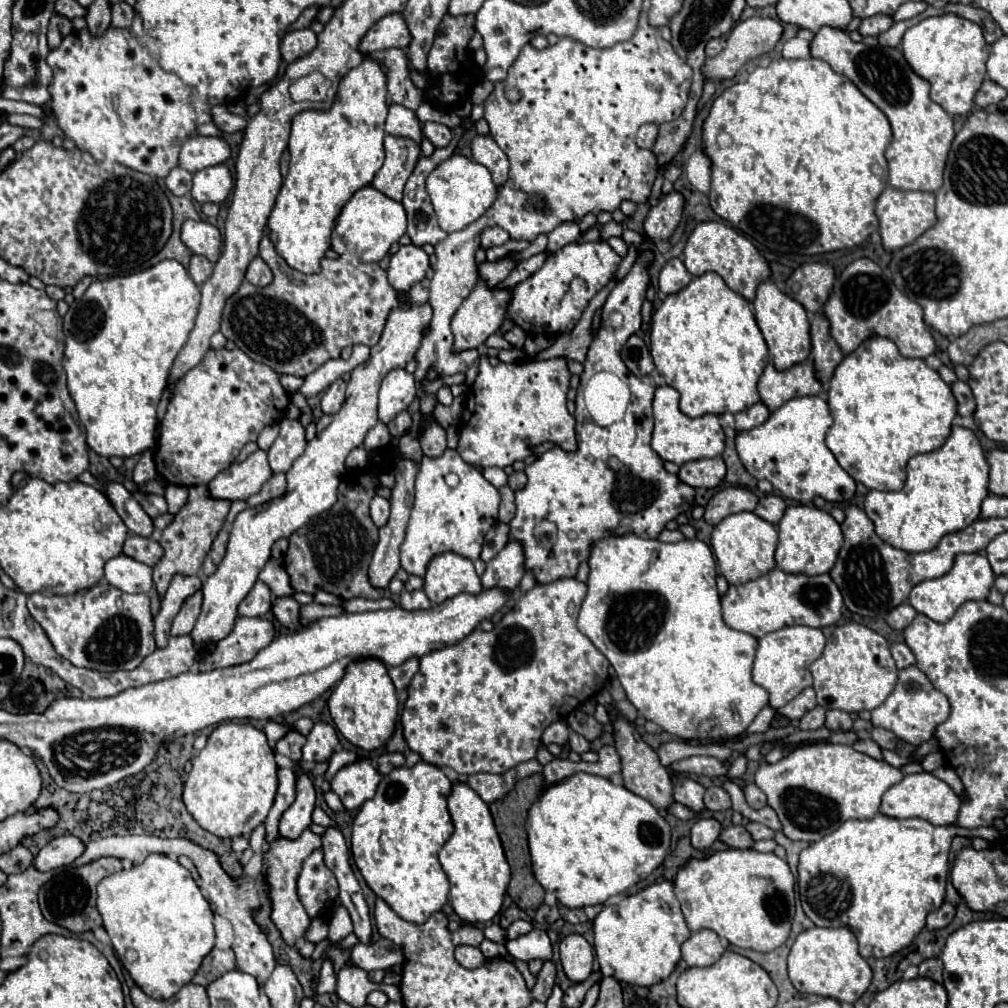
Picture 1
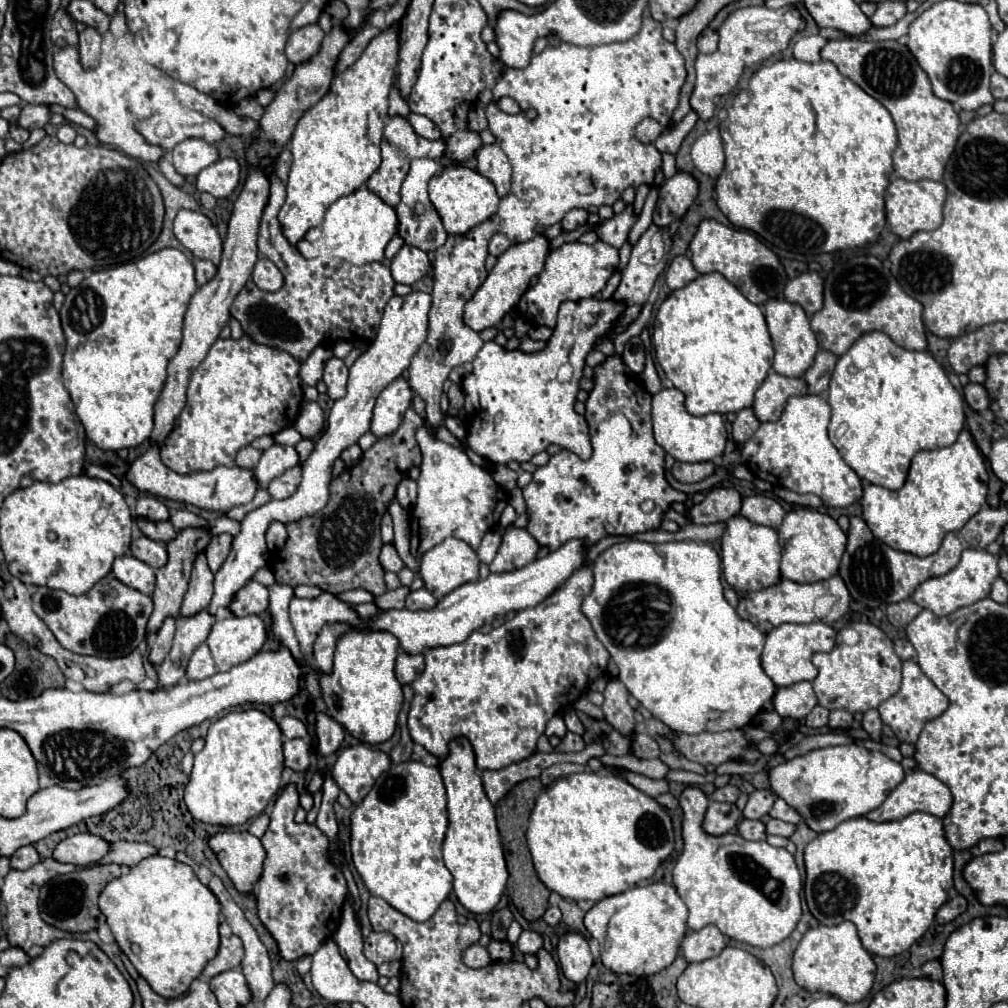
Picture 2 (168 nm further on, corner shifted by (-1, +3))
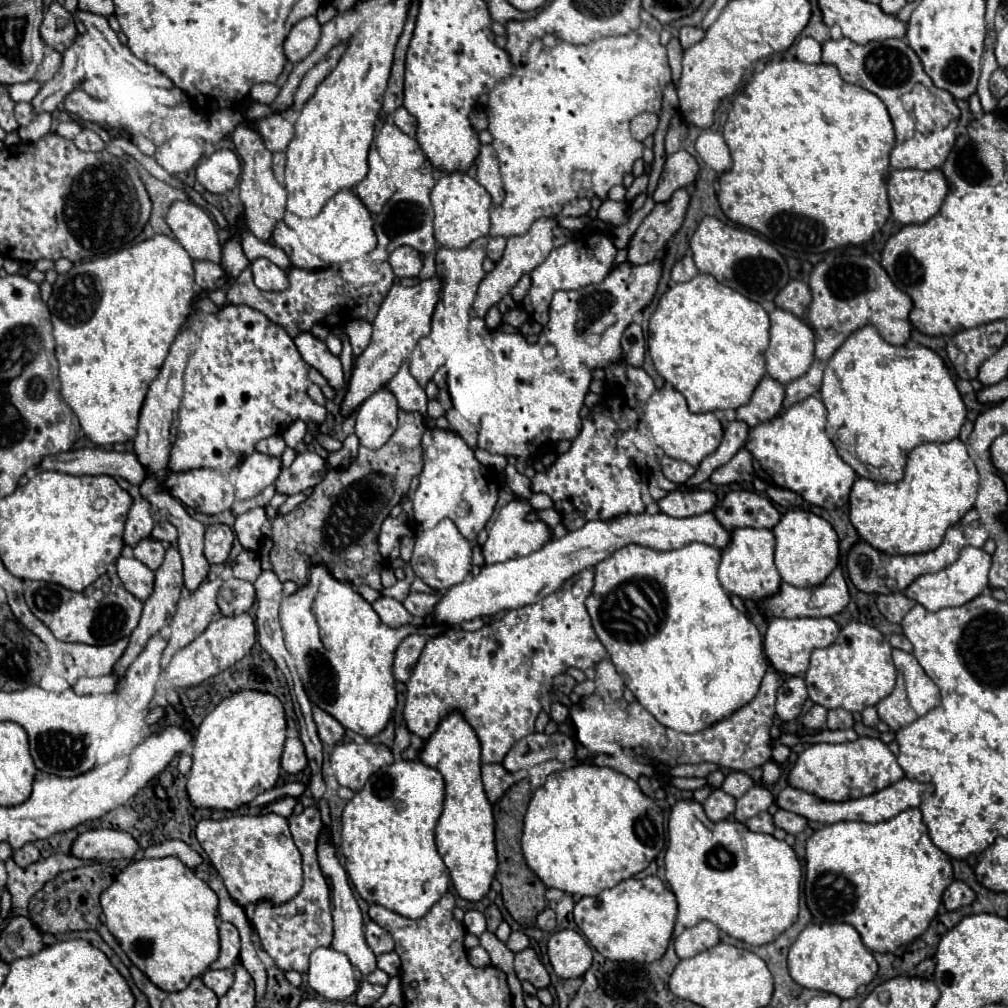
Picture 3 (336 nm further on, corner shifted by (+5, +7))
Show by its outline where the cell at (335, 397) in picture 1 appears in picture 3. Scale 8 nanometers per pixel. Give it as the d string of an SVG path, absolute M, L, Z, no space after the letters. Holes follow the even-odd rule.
M301 332L293 338L301 358L311 364L313 368L317 368L329 382L331 388L343 388L345 386L345 378L343 378L343 370L341 370L341 362L337 356L333 356L329 352L329 348L325 346L323 340L315 338L311 332Z

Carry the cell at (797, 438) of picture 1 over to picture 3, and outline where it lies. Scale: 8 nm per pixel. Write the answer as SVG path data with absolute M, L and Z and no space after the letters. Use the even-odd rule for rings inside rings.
M809 396L787 408L783 416L751 428L745 448L753 456L753 468L758 478L768 485L799 494L809 504L831 510L847 504L855 472L841 460L833 442L827 438L825 422L827 410L823 402L817 396Z

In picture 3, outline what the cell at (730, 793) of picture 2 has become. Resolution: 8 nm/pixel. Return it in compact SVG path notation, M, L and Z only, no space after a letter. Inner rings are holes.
M731 772L727 778L725 778L725 782L723 782L723 790L727 792L727 794L731 794L731 796L735 796L735 798L741 798L749 788L753 788L755 786L755 782L751 780L751 776L749 774L745 774L745 772Z

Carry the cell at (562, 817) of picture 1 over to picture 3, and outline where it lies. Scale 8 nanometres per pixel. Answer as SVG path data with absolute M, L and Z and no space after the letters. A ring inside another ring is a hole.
M577 764L547 776L545 784L533 792L525 814L521 836L523 856L527 866L549 886L577 896L597 896L605 888L613 888L621 880L645 870L651 860L663 850L663 812L639 790L639 784L629 776L595 764Z

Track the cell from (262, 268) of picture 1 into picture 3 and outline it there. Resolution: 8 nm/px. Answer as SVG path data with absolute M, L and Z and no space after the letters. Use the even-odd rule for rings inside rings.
M257 258L255 262L251 262L251 270L253 270L255 286L261 288L261 290L283 292L283 290L289 288L287 272L283 272L279 266L275 266L267 258Z

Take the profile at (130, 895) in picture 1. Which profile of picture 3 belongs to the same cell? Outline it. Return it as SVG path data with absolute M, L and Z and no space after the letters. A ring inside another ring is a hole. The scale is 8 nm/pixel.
M143 858L116 874L113 884L101 894L101 908L109 932L117 938L129 960L165 992L177 992L201 976L219 956L217 894L177 858Z

